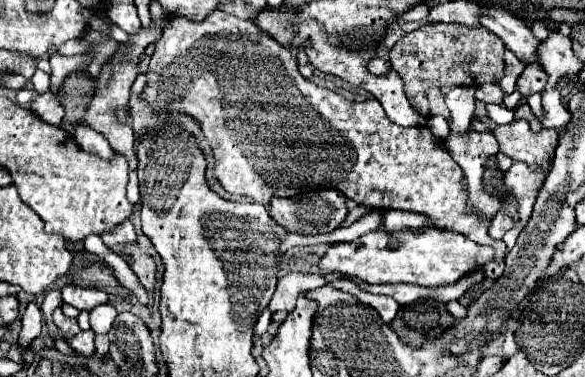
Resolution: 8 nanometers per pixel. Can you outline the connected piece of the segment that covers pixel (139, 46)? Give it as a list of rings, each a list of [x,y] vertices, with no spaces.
[[[152,22],[150,32],[140,30],[138,34],[130,36],[130,44],[128,44],[126,52],[116,54],[116,56],[112,56],[112,60],[108,60],[108,64],[102,68],[102,76],[98,78],[96,94],[94,94],[94,98],[92,98],[92,102],[90,102],[90,108],[88,108],[88,112],[82,116],[82,122],[92,124],[92,128],[96,128],[98,132],[102,132],[102,134],[108,138],[110,146],[112,146],[116,152],[120,152],[120,154],[126,156],[126,160],[128,160],[128,164],[130,164],[128,200],[130,200],[132,204],[136,204],[136,202],[140,200],[138,178],[136,178],[136,164],[138,164],[138,162],[136,162],[136,152],[134,152],[132,116],[130,116],[130,108],[128,108],[128,110],[126,110],[126,122],[120,122],[120,120],[118,120],[118,112],[120,112],[122,106],[128,106],[128,104],[130,104],[130,88],[132,88],[132,84],[134,84],[136,76],[138,76],[138,58],[142,56],[142,52],[146,50],[146,46],[152,44],[152,42],[162,34],[162,28],[164,28],[164,22],[162,22],[160,26],[156,26],[156,24]]]

